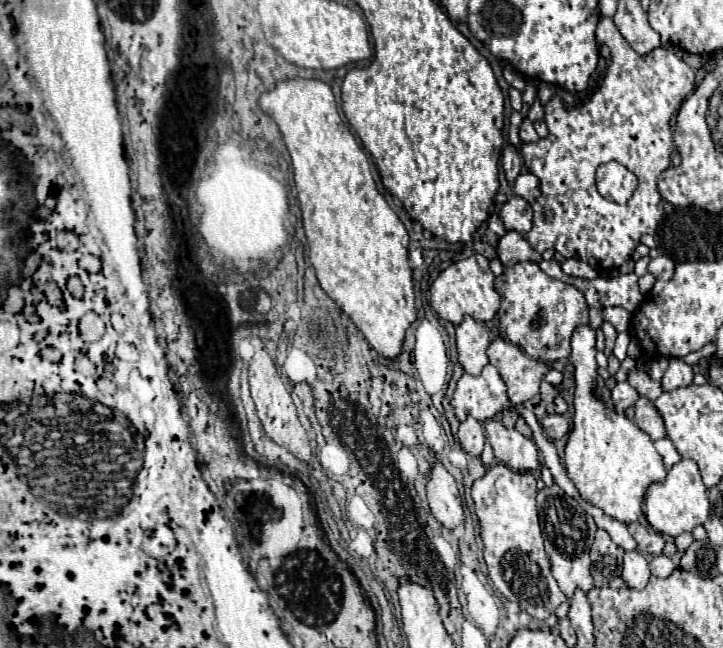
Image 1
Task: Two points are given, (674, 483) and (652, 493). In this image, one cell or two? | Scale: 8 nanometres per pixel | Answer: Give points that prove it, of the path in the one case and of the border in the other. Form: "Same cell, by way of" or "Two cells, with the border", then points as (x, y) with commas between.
Same cell, by way of (662, 491)

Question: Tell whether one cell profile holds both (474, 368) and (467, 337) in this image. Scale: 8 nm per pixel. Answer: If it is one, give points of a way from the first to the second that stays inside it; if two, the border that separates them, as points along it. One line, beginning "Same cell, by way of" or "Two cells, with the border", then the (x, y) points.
Same cell, by way of (473, 353)

